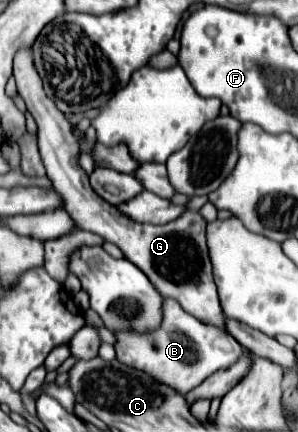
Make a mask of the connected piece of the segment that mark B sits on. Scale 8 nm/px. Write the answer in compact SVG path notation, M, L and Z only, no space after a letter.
M169 297L163 299L163 323L157 329L149 333L135 333L133 329L115 333L117 361L151 375L155 381L161 381L183 395L201 385L211 373L229 369L235 361L239 361L243 351L245 349L239 341L235 341L227 331L199 321Z

